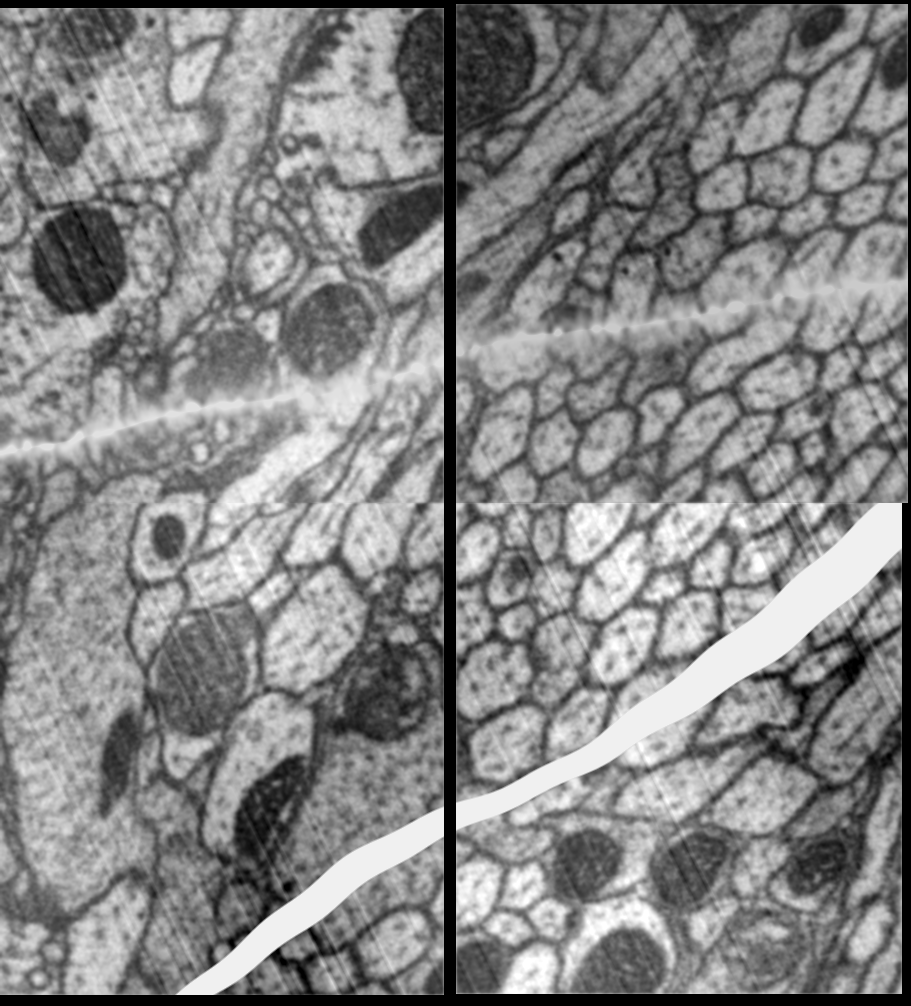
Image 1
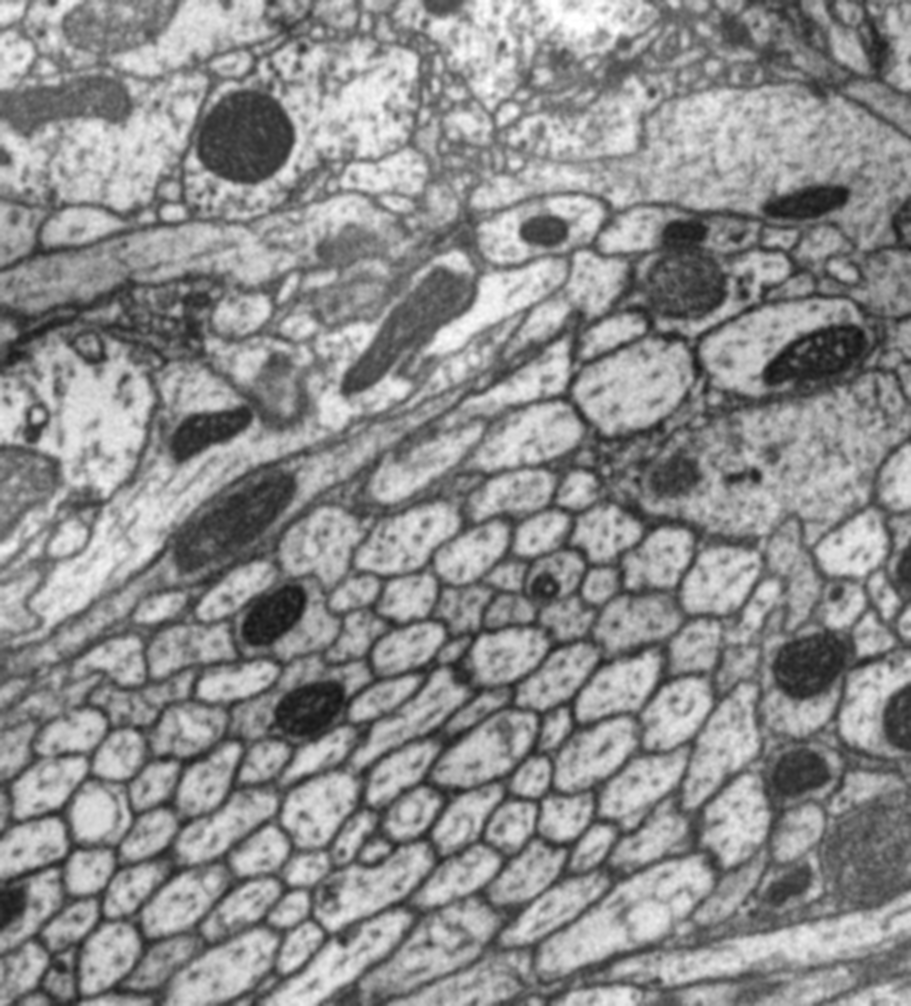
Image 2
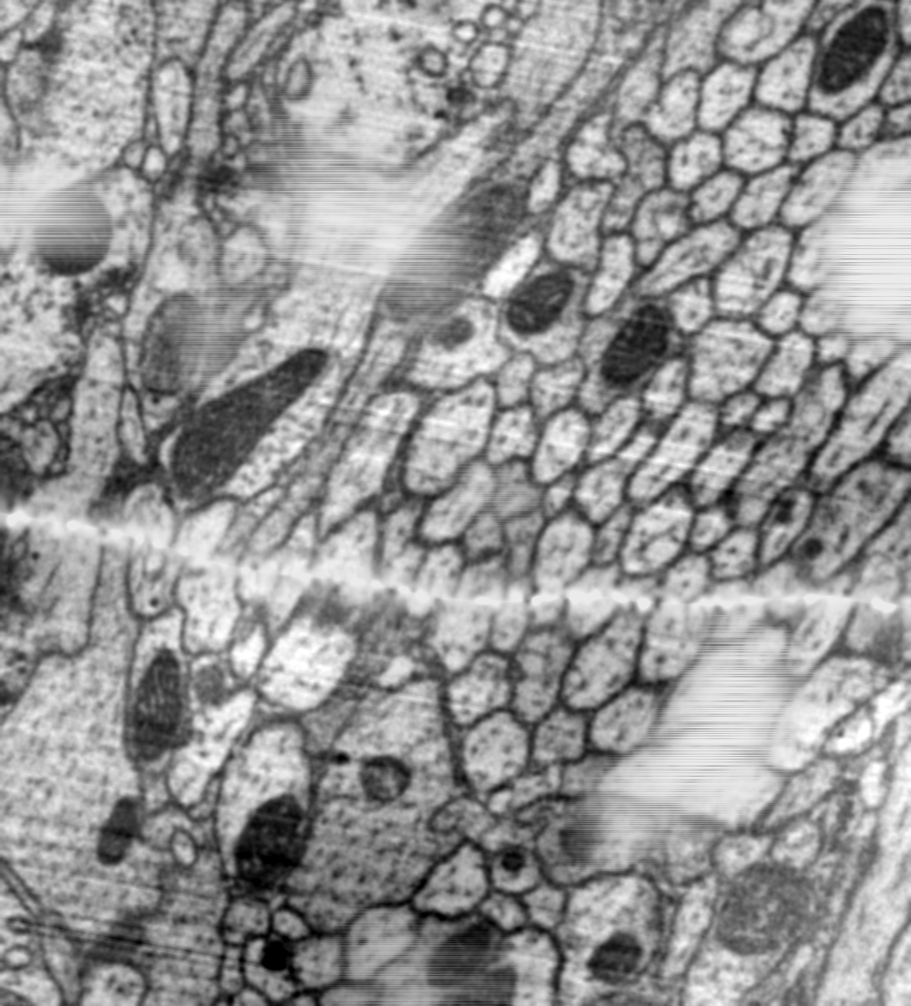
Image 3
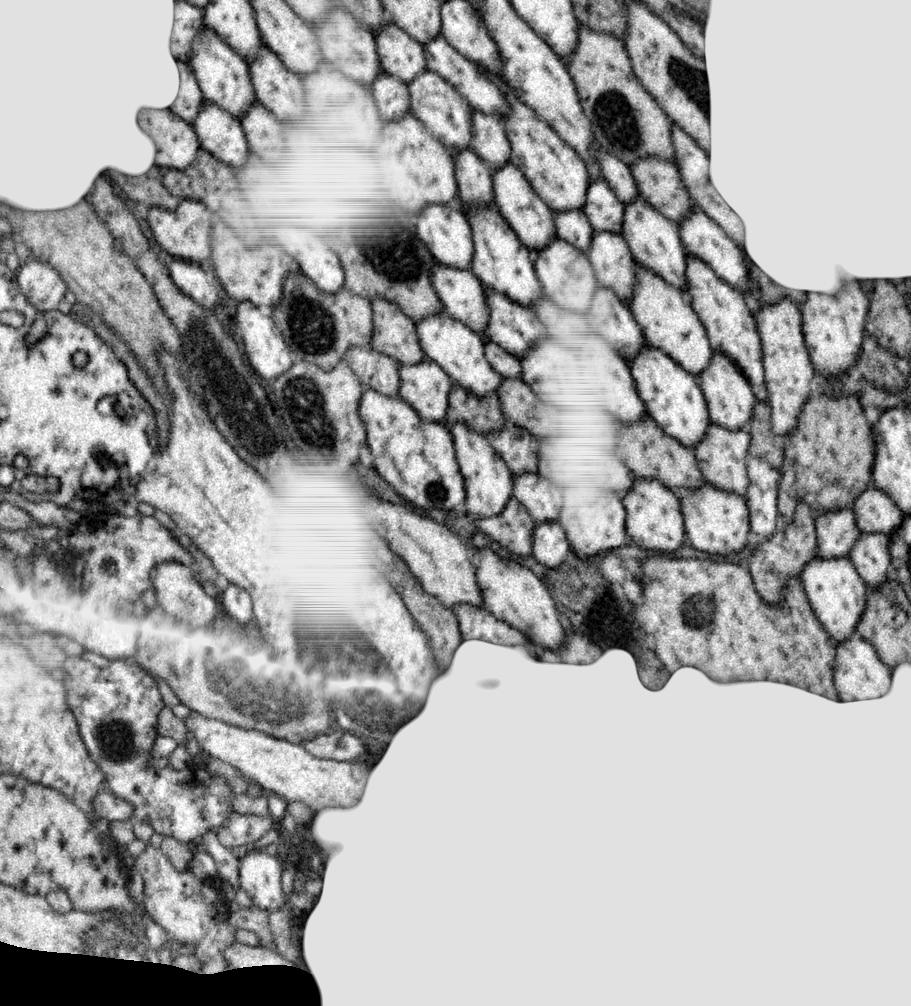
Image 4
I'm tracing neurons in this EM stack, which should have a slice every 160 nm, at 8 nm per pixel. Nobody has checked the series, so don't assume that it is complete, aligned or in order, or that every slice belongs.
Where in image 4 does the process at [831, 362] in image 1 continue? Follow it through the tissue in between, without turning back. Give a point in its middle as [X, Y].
[447, 114]

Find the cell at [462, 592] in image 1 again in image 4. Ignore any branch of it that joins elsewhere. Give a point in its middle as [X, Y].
[594, 517]

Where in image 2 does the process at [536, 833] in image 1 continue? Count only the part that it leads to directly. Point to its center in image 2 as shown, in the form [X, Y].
[785, 558]

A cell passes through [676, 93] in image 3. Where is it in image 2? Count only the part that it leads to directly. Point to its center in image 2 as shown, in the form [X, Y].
[80, 730]

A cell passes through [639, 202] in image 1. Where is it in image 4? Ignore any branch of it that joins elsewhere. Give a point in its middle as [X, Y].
[184, 233]

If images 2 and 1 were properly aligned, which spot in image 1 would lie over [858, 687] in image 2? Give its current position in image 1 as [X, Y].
[588, 925]

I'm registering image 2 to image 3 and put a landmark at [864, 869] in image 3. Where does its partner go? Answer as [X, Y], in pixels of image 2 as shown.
[832, 940]

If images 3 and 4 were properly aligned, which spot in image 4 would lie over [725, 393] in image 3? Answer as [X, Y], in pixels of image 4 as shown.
[438, 154]

